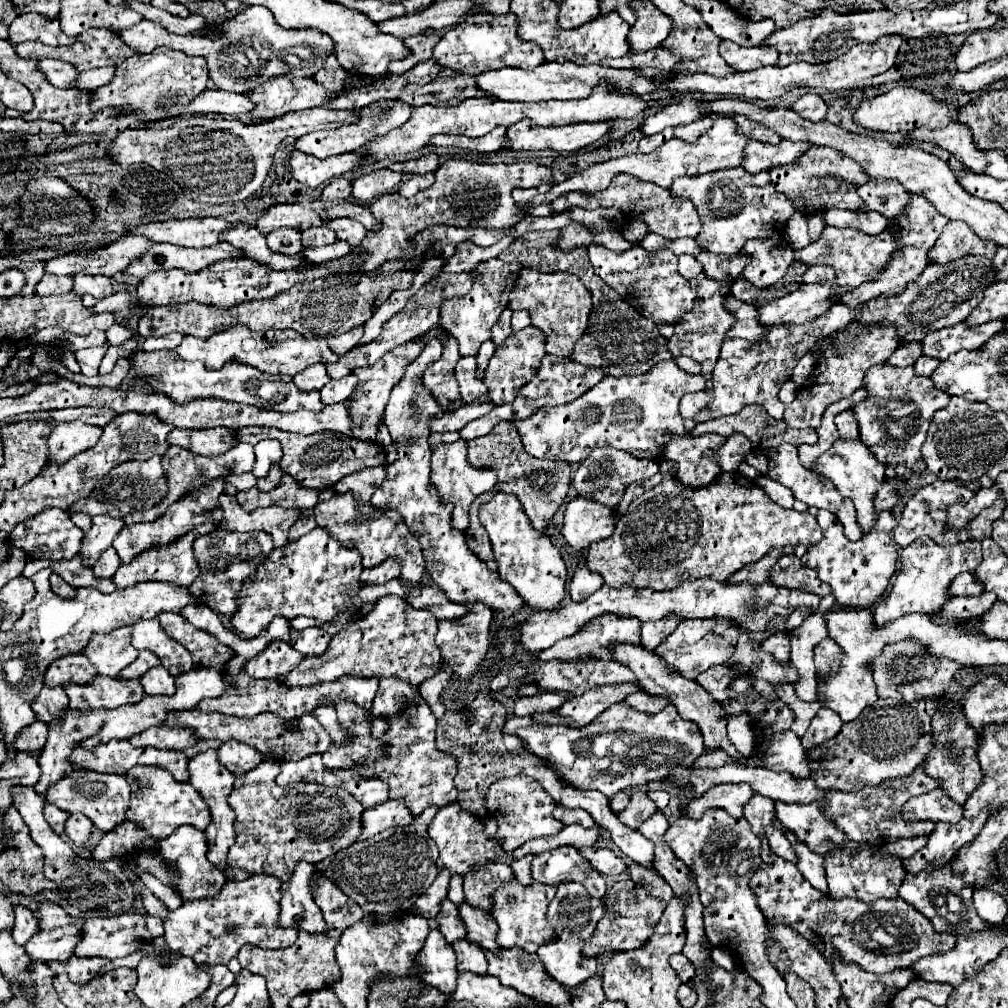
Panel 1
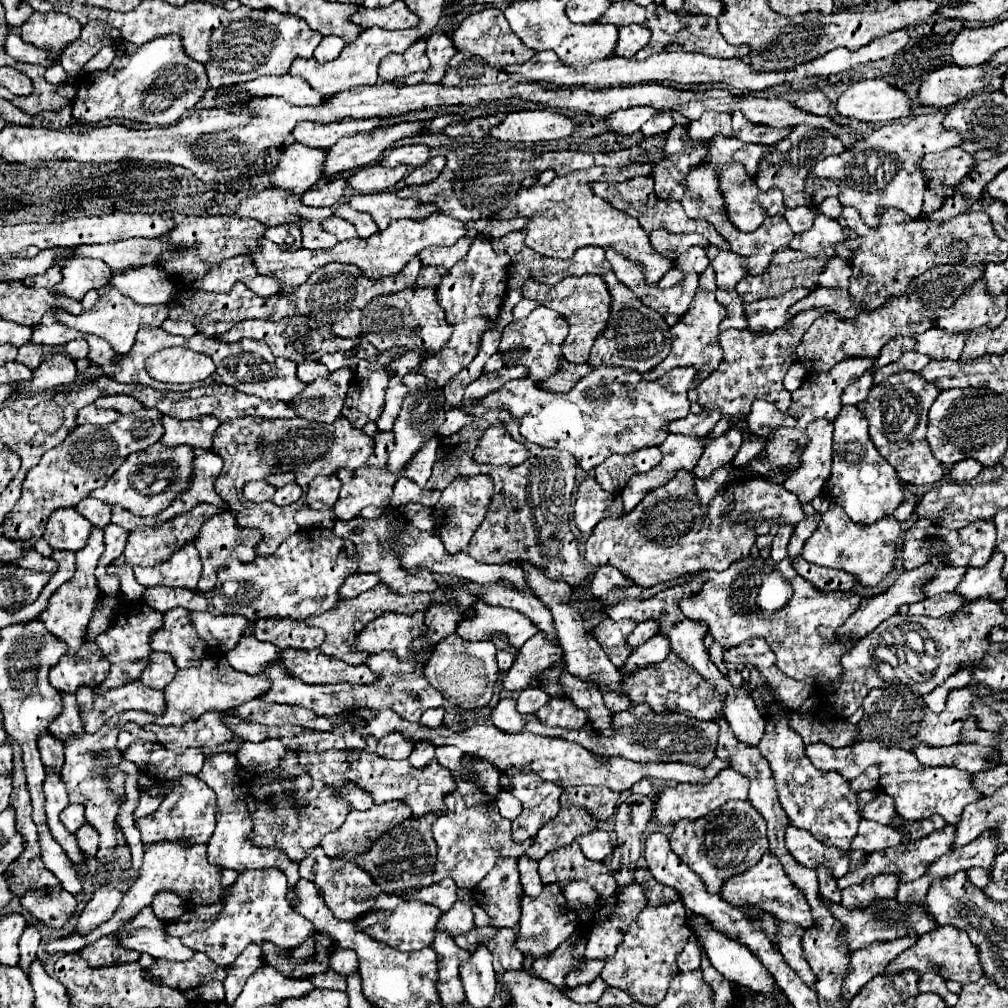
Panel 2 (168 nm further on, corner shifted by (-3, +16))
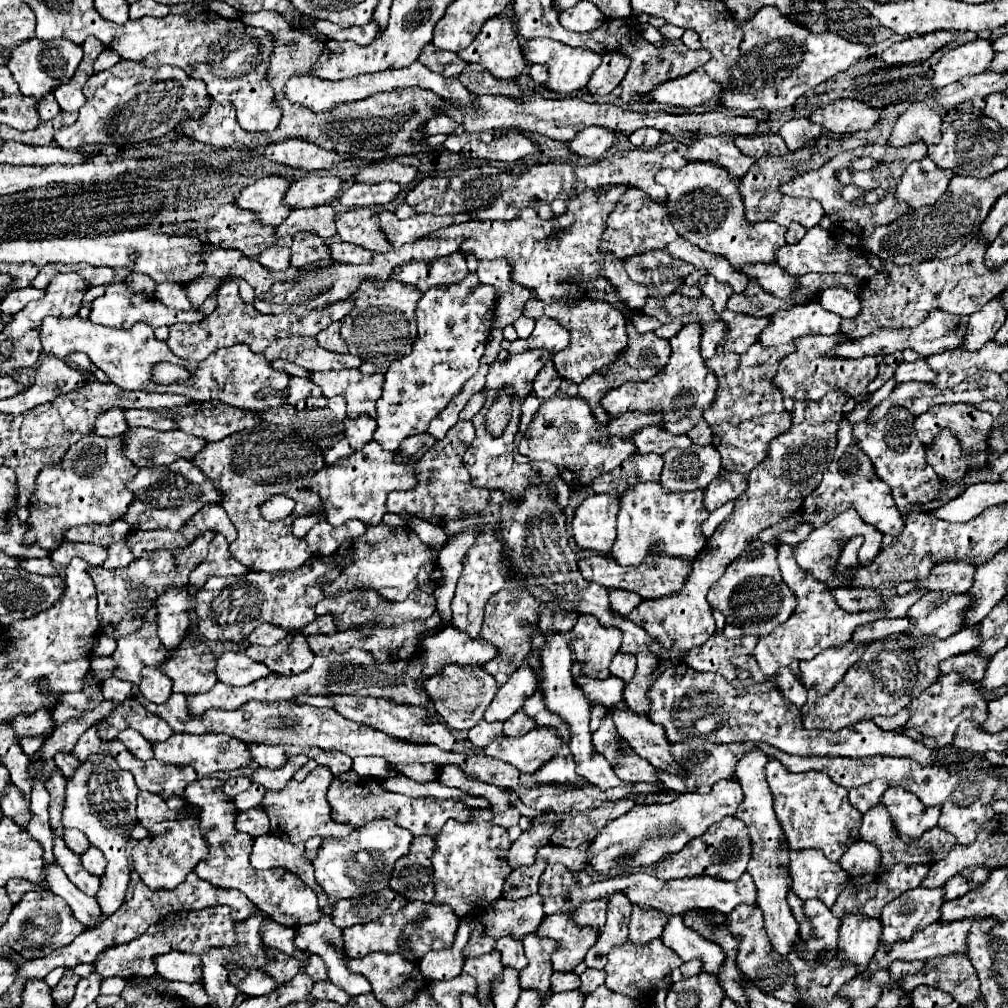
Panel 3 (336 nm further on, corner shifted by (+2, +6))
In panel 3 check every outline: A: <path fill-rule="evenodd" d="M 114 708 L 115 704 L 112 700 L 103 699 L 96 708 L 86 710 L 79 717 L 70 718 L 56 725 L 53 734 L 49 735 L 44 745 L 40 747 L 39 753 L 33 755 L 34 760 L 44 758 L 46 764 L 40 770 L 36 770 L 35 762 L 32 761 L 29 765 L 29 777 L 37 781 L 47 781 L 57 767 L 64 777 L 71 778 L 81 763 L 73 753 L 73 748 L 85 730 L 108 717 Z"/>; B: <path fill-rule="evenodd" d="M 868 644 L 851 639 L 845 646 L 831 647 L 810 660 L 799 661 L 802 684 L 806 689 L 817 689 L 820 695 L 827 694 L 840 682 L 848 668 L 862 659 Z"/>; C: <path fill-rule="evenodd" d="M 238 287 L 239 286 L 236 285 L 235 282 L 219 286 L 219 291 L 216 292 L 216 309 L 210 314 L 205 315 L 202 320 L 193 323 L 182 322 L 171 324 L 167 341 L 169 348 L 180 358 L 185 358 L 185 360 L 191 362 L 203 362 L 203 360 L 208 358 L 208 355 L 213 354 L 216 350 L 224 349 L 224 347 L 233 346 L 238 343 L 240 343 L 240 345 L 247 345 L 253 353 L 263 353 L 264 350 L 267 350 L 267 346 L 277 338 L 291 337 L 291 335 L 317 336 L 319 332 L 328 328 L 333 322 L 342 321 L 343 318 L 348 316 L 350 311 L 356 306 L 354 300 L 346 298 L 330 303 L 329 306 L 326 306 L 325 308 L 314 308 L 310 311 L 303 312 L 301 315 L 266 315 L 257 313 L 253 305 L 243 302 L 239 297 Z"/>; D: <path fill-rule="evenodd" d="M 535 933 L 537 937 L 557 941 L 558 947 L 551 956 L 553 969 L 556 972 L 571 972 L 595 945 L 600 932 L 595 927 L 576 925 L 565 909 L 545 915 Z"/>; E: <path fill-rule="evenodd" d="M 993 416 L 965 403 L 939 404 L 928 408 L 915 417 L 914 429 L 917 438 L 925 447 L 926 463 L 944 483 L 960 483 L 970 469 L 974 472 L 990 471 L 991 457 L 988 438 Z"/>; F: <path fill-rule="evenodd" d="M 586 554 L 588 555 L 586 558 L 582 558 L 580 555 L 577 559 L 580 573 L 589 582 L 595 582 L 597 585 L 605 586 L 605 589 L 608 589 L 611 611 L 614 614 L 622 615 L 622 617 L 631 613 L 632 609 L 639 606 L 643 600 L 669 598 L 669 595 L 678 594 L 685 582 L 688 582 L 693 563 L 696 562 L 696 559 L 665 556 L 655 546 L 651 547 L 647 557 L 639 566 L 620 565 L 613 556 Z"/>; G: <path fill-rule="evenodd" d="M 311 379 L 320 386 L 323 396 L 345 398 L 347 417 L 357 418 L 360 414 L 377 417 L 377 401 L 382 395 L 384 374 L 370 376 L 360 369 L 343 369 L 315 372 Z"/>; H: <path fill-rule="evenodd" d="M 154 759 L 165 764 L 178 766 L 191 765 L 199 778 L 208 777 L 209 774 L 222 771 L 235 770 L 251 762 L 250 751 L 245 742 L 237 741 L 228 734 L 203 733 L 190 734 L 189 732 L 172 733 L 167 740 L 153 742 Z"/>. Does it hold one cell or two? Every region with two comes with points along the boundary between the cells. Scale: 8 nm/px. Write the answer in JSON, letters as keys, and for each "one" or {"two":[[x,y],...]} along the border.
{"A":{"two":[[72,752],[58,752],[52,758],[55,766]]},"B":"one","C":"one","D":"one","E":{"two":[[924,446],[942,429],[948,429],[957,439],[962,450],[960,458],[969,469]]},"F":{"two":[[608,589],[628,589],[637,593],[643,599]]},"G":"one","H":"one"}

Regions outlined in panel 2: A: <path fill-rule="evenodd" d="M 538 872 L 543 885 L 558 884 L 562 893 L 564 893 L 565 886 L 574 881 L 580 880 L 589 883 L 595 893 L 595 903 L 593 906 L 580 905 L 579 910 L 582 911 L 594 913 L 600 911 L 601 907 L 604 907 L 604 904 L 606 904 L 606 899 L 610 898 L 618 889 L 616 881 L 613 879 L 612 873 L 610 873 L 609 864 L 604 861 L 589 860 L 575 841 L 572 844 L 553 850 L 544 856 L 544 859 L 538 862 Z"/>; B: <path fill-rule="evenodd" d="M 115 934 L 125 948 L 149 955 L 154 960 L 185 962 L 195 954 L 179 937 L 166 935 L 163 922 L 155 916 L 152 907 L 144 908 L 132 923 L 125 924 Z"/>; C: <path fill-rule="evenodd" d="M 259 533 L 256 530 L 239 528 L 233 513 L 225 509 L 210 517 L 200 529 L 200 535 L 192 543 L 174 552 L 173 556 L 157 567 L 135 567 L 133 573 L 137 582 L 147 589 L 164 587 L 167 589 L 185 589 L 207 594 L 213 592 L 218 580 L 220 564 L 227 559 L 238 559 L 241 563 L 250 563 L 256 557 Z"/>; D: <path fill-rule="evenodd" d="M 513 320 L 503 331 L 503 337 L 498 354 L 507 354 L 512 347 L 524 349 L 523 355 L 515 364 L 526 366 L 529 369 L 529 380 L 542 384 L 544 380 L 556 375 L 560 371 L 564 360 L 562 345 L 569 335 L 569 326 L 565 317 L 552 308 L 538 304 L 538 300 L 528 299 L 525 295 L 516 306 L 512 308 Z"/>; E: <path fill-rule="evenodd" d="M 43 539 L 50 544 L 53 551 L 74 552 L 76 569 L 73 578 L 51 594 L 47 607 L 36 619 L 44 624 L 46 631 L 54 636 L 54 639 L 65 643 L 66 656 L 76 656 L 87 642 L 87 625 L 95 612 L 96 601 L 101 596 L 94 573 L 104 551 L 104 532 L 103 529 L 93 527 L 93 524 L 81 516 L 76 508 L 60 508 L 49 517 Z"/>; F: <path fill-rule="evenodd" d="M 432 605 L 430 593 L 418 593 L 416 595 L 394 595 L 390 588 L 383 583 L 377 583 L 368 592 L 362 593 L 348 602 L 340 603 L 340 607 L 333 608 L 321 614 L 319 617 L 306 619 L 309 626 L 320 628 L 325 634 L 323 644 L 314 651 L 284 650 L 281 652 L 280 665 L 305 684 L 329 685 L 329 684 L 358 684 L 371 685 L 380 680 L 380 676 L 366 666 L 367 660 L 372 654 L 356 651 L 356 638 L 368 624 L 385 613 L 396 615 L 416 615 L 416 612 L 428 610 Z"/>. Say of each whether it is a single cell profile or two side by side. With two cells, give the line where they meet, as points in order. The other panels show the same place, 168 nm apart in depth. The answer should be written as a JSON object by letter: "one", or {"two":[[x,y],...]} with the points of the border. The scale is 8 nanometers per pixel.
{"A":"one","B":"one","C":{"two":[[193,542],[201,564],[201,573],[197,582],[198,590]]},"D":{"two":[[539,305],[527,317],[512,321]]},"E":{"two":[[94,527],[84,546],[75,553]]},"F":{"two":[[319,649],[327,655],[344,660],[352,665],[365,665]]}}

